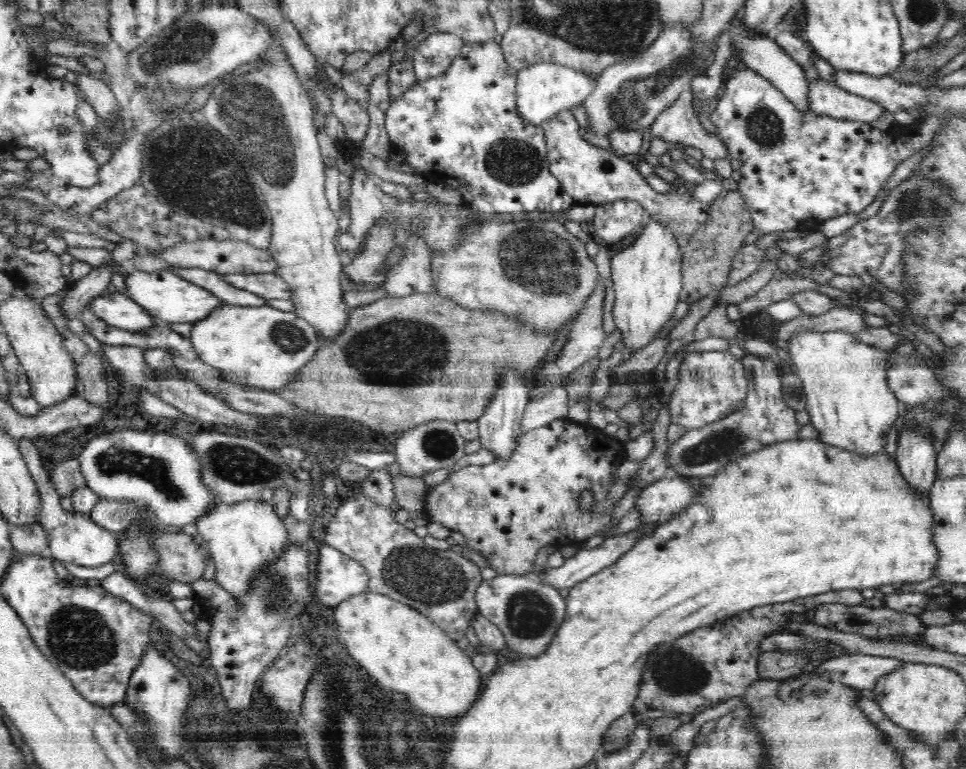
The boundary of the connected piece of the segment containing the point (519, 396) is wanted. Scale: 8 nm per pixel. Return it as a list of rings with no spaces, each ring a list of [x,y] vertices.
[[[506,378],[506,386],[502,386],[502,390],[498,390],[498,398],[494,398],[494,406],[490,406],[490,410],[486,410],[486,414],[481,414],[476,420],[482,448],[494,452],[495,460],[509,460],[519,446],[523,414],[530,401],[529,391],[530,387],[522,386],[522,382],[518,382],[518,378]]]

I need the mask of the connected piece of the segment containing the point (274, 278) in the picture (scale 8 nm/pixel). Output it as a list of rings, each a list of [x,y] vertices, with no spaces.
[[[238,273],[221,277],[232,286],[252,292],[266,300],[289,300],[291,296],[290,285],[276,273]]]

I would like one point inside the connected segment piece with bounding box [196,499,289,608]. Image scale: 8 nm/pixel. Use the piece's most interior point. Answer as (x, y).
(246, 538)

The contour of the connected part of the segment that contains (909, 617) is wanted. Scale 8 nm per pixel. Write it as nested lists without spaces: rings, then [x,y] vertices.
[[[832,603],[814,608],[814,610],[808,610],[797,619],[836,629],[846,634],[864,635],[872,639],[883,638],[884,640],[888,639],[890,642],[906,642],[916,646],[923,646],[924,649],[927,648],[924,644],[927,642],[927,636],[924,632],[928,627],[922,623],[918,615],[906,614],[905,611],[900,610],[890,610],[884,606],[874,608],[861,604],[848,606],[842,603]]]

